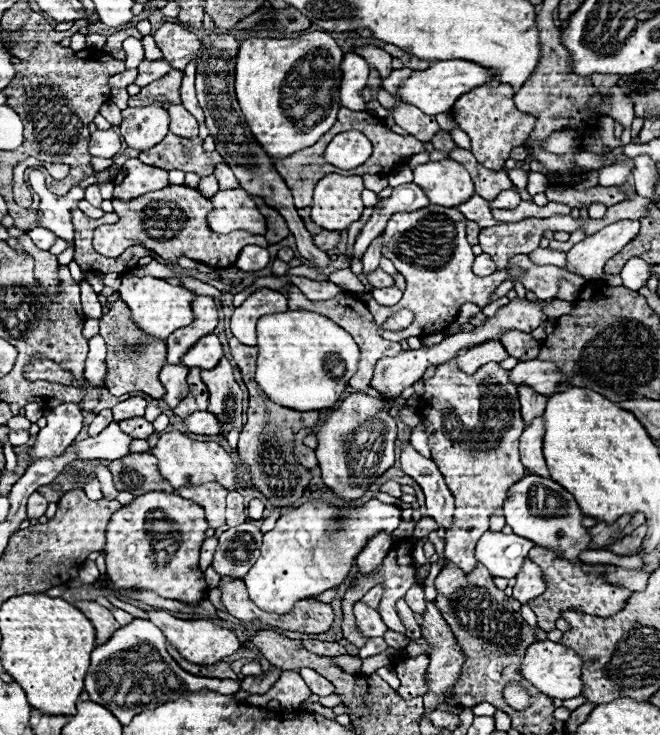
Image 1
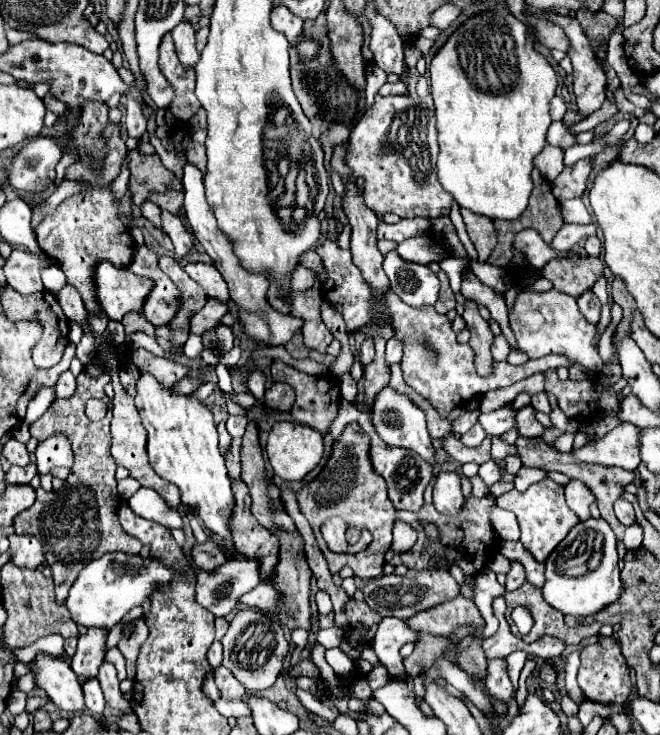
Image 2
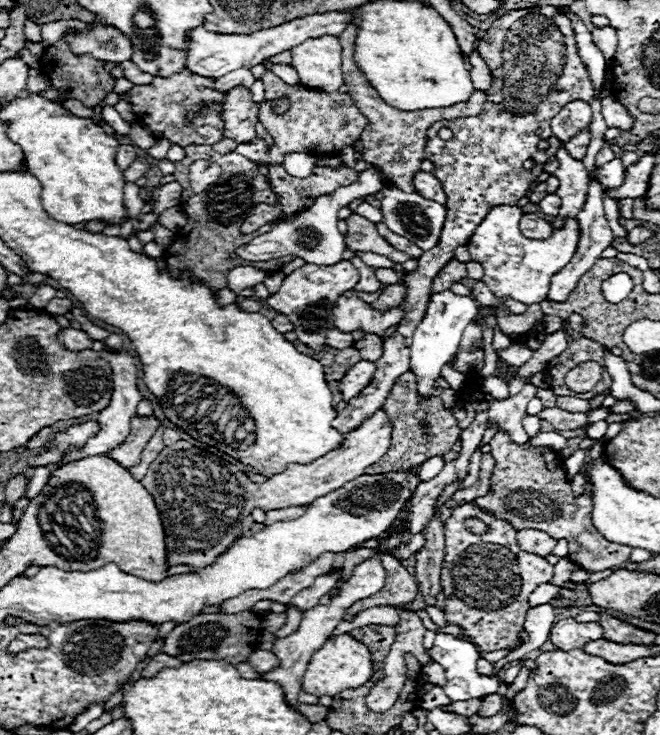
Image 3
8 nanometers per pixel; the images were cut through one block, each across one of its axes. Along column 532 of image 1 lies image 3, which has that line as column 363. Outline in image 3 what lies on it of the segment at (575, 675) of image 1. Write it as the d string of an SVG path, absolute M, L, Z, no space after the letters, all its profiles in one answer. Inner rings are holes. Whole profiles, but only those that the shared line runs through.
M344 634L336 636L334 640L328 640L320 650L312 654L306 674L302 678L302 688L314 696L324 696L324 694L334 696L338 692L364 686L372 678L372 674L374 674L374 660L370 648L354 640L350 634Z

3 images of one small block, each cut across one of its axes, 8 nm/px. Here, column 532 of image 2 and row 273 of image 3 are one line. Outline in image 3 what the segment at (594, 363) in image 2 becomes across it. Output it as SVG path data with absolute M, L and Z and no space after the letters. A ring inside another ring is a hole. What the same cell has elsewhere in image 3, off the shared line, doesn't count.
M342 260L342 262L334 264L334 266L304 264L302 268L294 270L292 274L288 274L284 278L280 290L276 294L272 294L266 302L276 312L284 312L292 320L294 332L296 332L300 342L304 342L310 348L318 350L320 346L326 344L326 330L334 326L330 310L324 310L324 308L332 306L342 292L352 290L358 284L358 278L360 278L358 270L348 260Z

